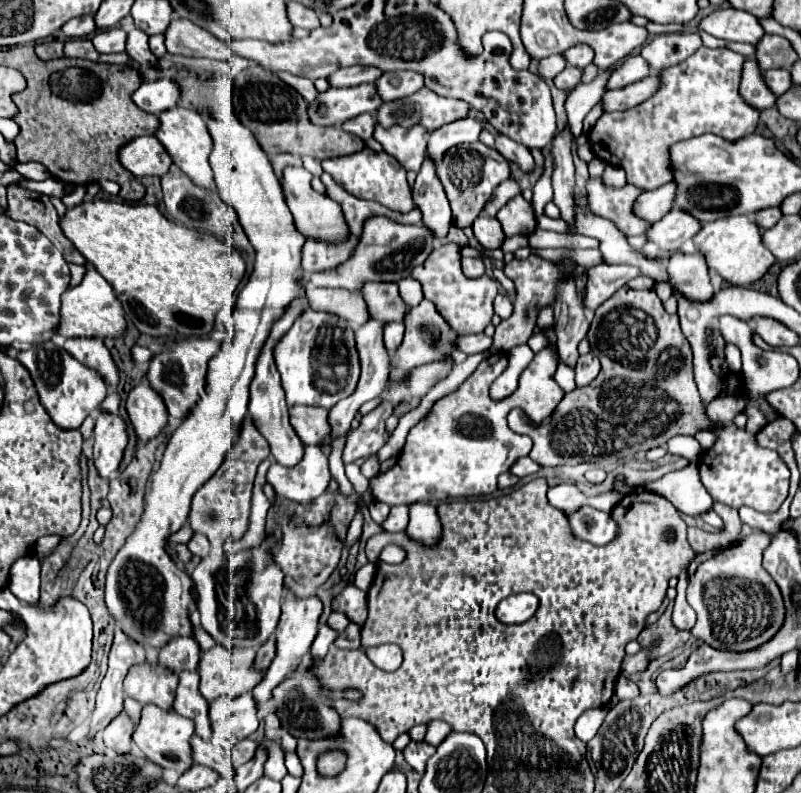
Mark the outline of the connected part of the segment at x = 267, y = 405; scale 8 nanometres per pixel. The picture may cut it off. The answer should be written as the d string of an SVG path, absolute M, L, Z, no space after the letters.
M304 296L298 298L298 300L294 300L294 302L290 304L290 308L286 310L286 314L284 314L280 320L276 320L276 324L272 326L272 332L270 332L270 336L268 336L264 348L262 348L262 354L260 354L260 358L258 358L258 362L256 362L256 376L254 376L252 384L250 384L250 404L248 404L248 414L252 416L252 420L254 420L256 428L260 430L260 434L268 440L274 462L278 462L278 464L282 464L282 466L290 466L290 468L296 466L296 464L302 460L304 450L302 450L302 440L298 440L294 428L292 428L290 422L288 422L286 398L284 398L282 384L280 384L280 376L278 376L276 364L274 364L274 358L272 358L272 350L274 350L276 342L290 330L290 326L294 324L294 320L302 314L304 306L306 306L306 298L304 298Z

